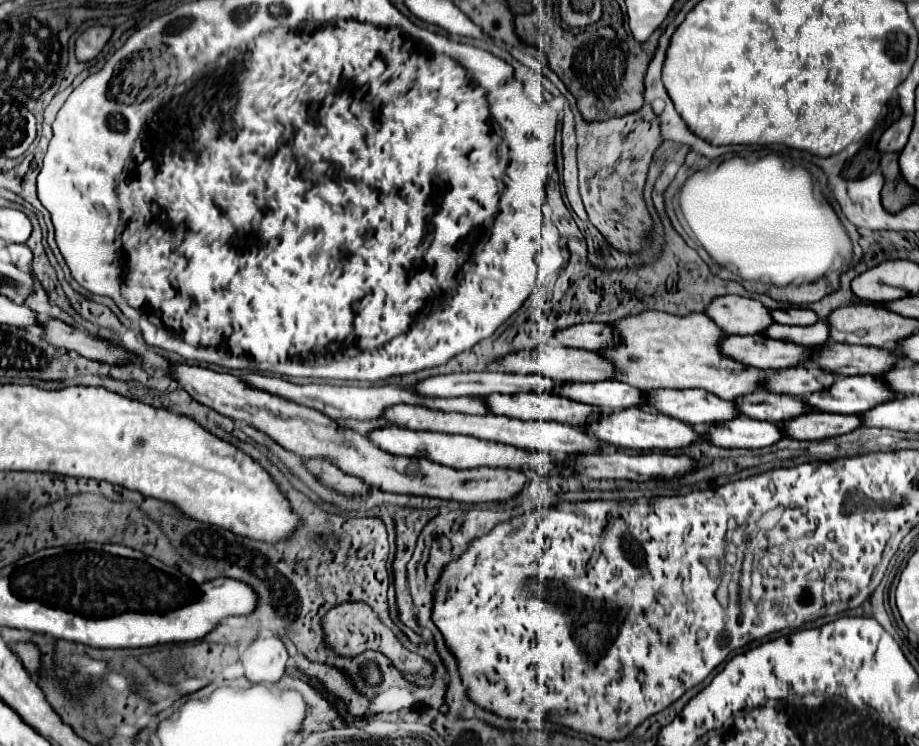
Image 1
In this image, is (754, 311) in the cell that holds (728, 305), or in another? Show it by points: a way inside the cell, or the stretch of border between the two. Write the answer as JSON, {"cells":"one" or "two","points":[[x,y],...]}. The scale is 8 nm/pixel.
{"cells":"one","points":[[742,313]]}

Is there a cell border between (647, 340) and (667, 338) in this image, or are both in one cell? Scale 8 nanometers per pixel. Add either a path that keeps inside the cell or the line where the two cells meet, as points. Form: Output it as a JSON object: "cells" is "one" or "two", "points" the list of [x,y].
{"cells":"one","points":[[656,335]]}

